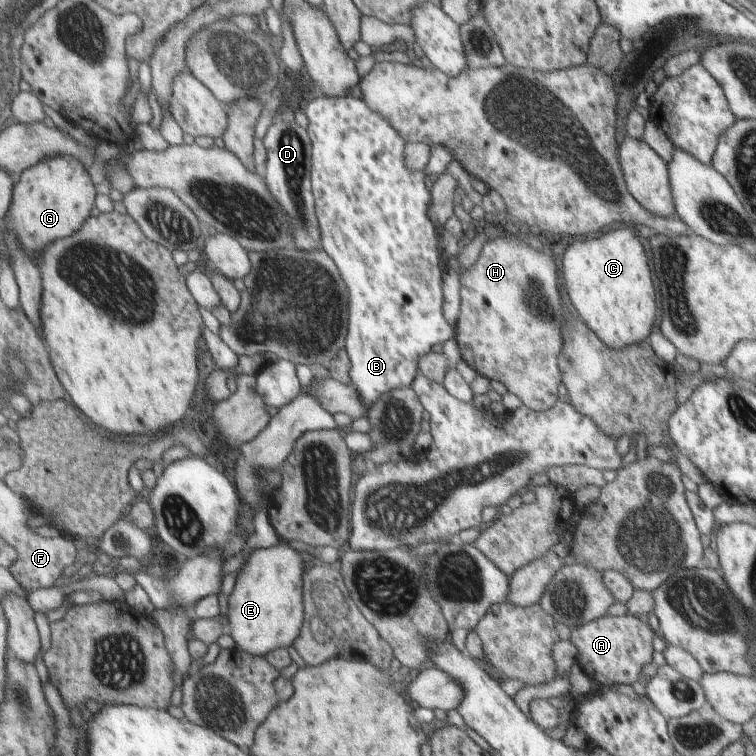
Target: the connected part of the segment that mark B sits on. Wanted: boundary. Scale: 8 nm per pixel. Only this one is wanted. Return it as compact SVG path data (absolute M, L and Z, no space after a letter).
M317 97L316 99L311 99L303 101L303 108L301 110L304 112L307 120L309 120L309 126L307 126L307 134L310 138L310 185L311 192L314 198L314 209L315 209L315 218L318 224L318 233L320 234L320 240L323 246L326 255L331 258L335 263L337 270L339 271L340 277L344 280L346 287L348 288L348 317L347 317L347 334L345 337L345 348L344 352L348 356L350 362L350 369L348 372L350 382L349 384L356 390L359 402L365 408L365 414L367 409L370 409L383 394L387 394L390 390L409 387L412 384L412 381L416 378L416 373L418 372L418 358L422 354L425 354L427 351L431 350L433 344L442 343L446 340L453 339L453 332L451 332L451 326L447 324L445 318L443 318L443 296L441 296L441 272L445 268L446 264L441 262L441 256L439 256L439 250L437 250L437 234L435 234L435 224L431 224L431 205L429 204L429 190L425 188L426 182L423 182L423 174L421 171L411 171L408 168L407 160L404 158L404 146L406 141L400 137L400 134L397 134L396 129L388 123L387 119L381 118L376 112L369 110L369 107L360 99L352 97Z

